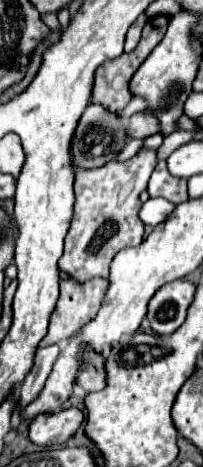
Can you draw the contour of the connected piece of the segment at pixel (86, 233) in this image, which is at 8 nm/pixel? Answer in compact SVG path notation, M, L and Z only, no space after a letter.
M140 150L128 162L108 162L94 170L76 170L74 180L74 218L64 242L64 254L58 262L60 270L78 282L94 276L108 278L112 258L128 246L138 246L144 236L144 222L138 218L142 208L140 192L146 190L148 178L156 166L154 150Z

